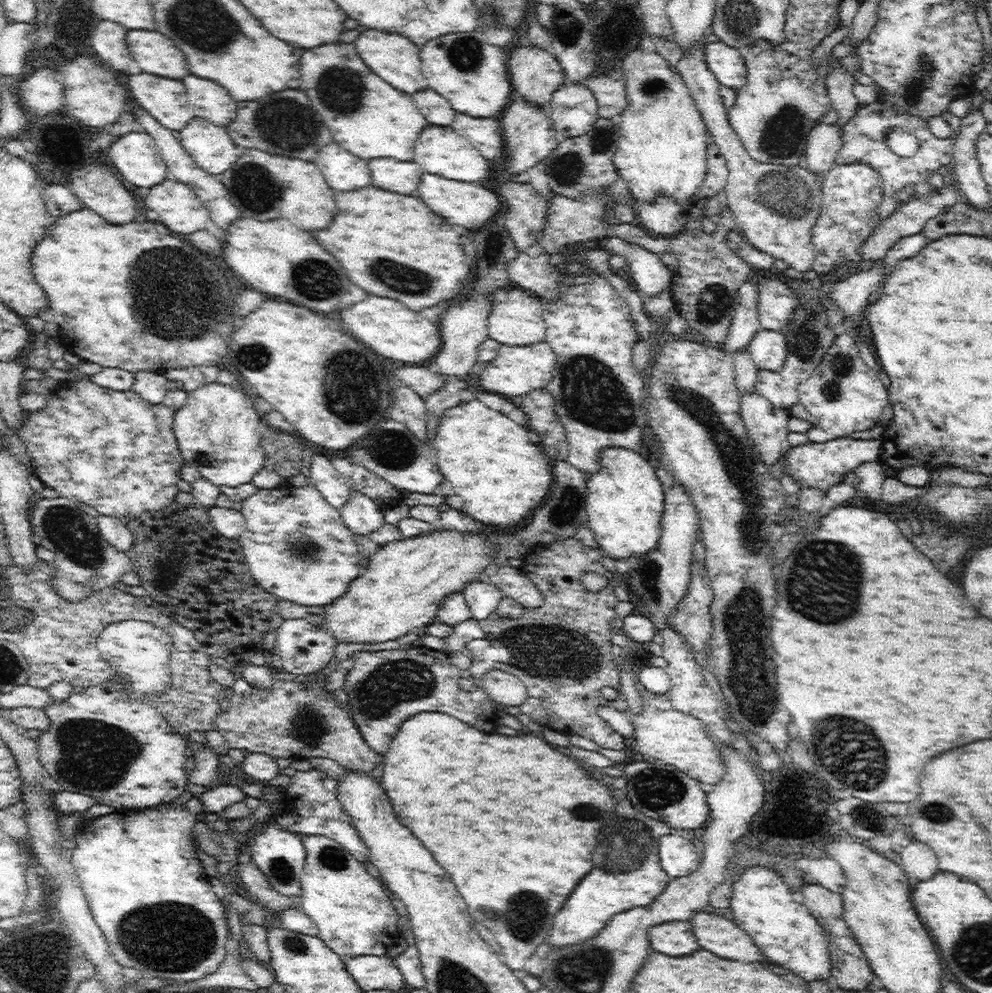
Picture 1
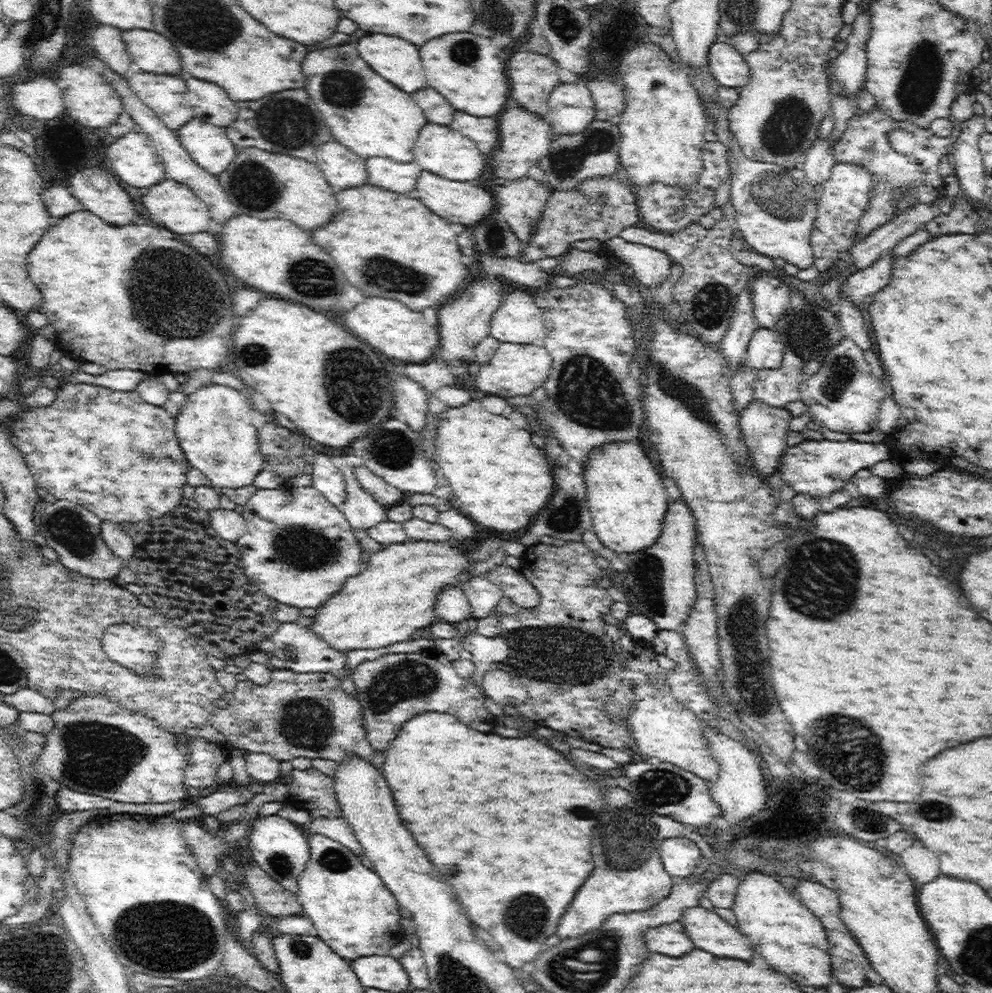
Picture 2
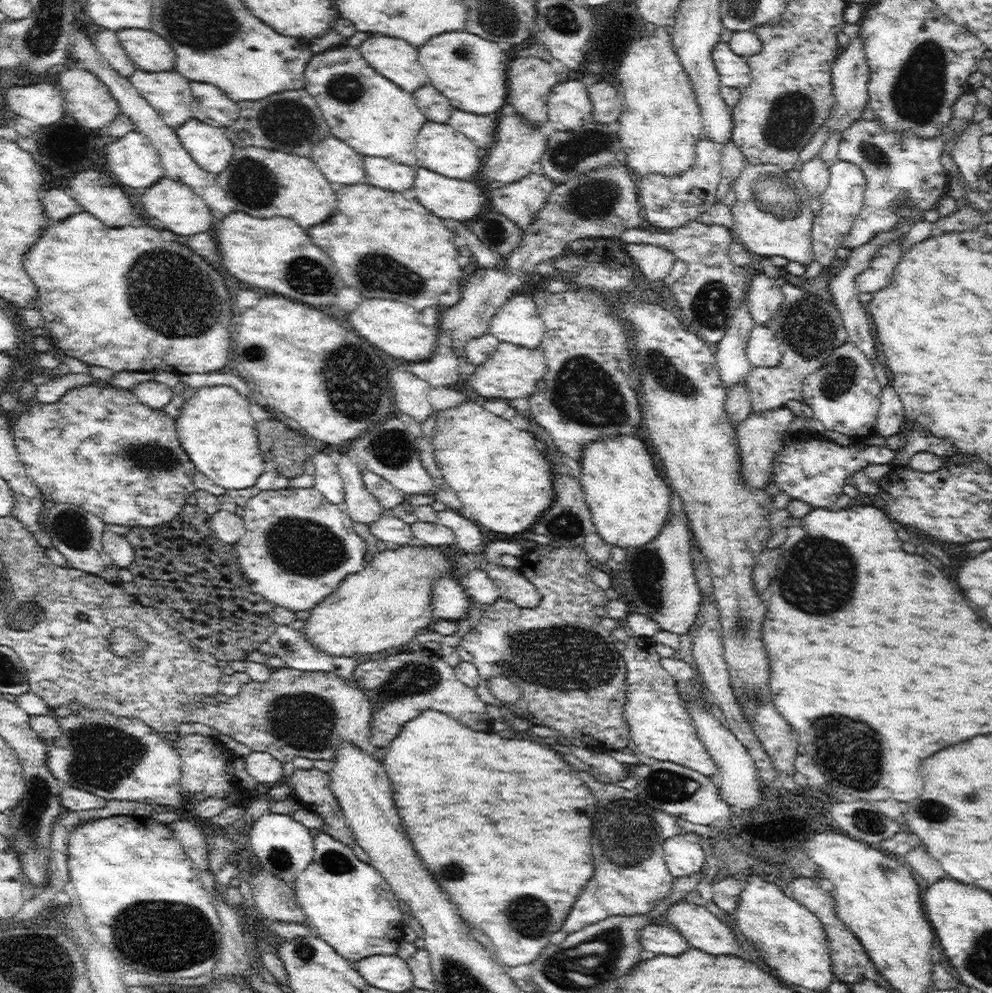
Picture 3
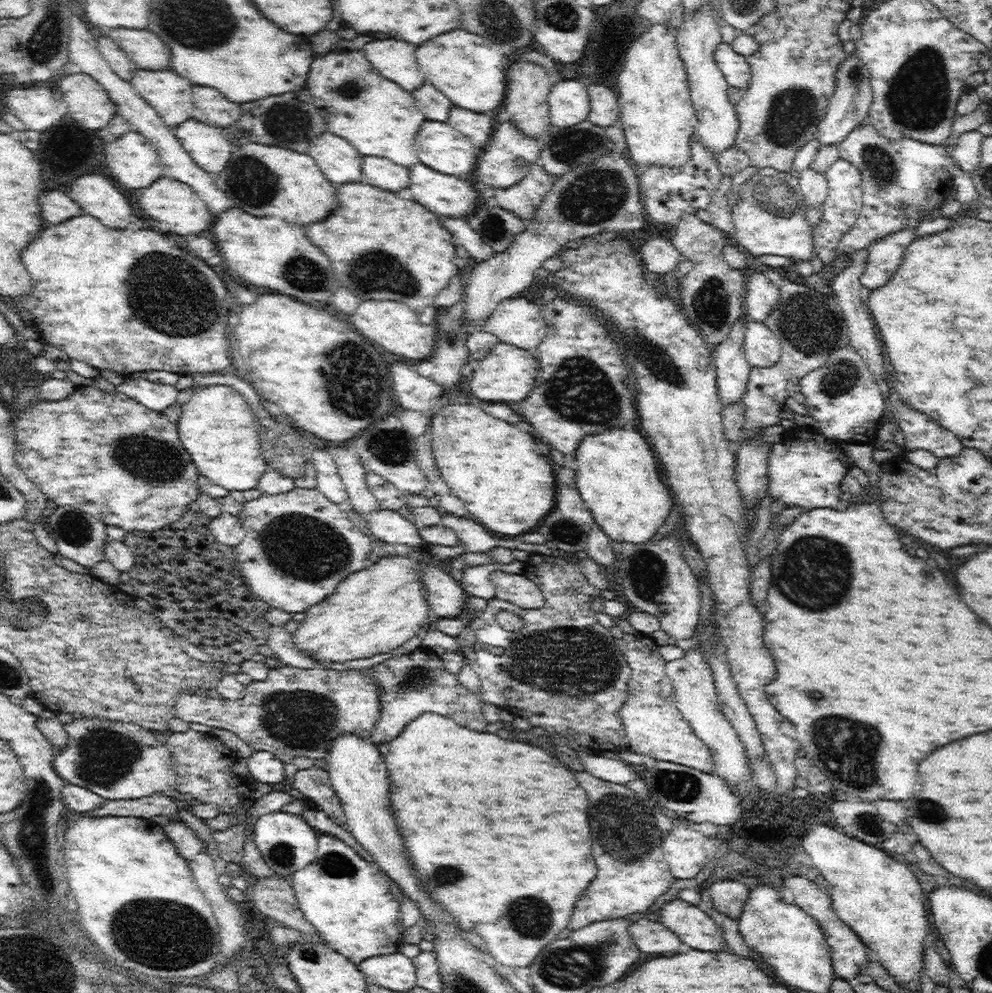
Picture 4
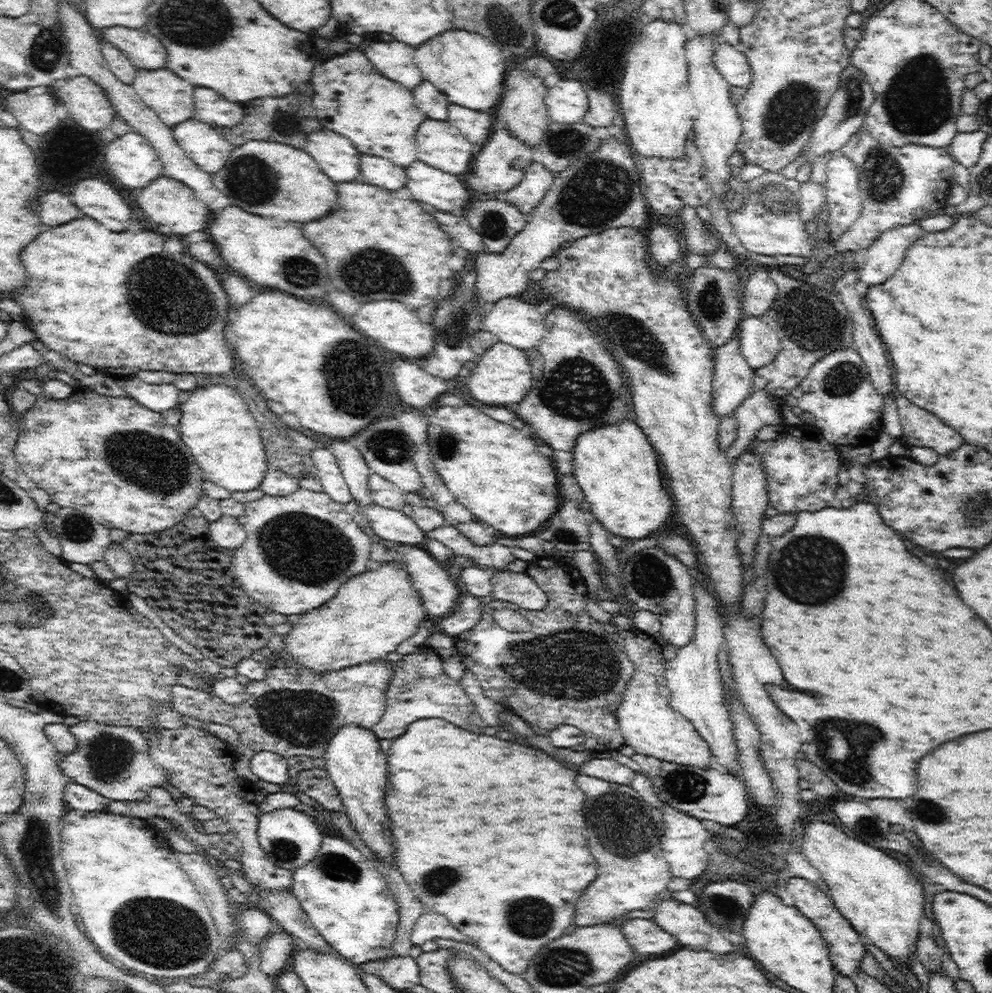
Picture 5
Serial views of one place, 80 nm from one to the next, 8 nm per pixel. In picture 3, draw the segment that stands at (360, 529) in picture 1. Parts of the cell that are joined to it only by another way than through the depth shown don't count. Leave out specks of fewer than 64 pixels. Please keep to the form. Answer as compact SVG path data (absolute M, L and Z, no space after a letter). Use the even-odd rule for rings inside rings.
M351 454L339 455L336 461L345 491L342 506L353 522L369 526L387 511L374 495L367 492L362 479L363 467L354 463L350 457Z

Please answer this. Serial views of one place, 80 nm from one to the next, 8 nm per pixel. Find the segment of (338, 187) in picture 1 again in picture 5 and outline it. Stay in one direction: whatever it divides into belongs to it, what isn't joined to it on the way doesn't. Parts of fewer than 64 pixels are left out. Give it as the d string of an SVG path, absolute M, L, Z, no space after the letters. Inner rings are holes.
M322 128L309 134L305 151L334 182L350 182L360 174L360 152L348 138L330 129Z

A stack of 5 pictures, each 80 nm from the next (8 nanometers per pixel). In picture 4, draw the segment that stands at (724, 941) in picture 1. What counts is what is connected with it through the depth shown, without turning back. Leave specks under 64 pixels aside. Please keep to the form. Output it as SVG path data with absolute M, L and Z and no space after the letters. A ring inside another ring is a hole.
M682 899L664 903L658 920L692 948L720 950L724 942L720 926L696 905Z

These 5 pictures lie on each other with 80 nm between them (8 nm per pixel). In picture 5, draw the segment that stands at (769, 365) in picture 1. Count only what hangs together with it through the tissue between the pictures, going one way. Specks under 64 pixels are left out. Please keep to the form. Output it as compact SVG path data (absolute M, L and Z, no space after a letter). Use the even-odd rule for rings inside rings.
M744 314L736 333L741 353L753 369L770 364L781 349L779 336L761 317Z

